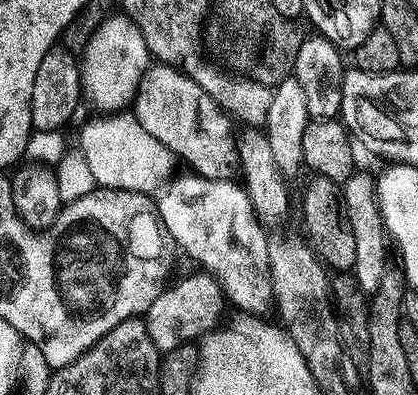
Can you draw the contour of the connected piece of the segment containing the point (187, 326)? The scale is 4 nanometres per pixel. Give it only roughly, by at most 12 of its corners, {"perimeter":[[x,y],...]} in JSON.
{"perimeter":[[208,273],[166,286],[145,311],[164,353],[214,330],[221,284]]}

